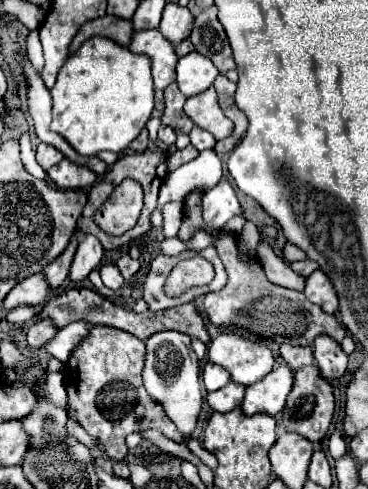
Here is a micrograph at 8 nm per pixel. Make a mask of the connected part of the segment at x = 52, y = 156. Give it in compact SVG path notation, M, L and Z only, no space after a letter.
M39 144L35 154L37 154L37 156L35 156L35 158L37 158L37 164L39 164L43 170L49 170L51 166L55 166L57 162L63 160L63 154L61 154L59 150L55 150L53 146L49 146L49 144Z

